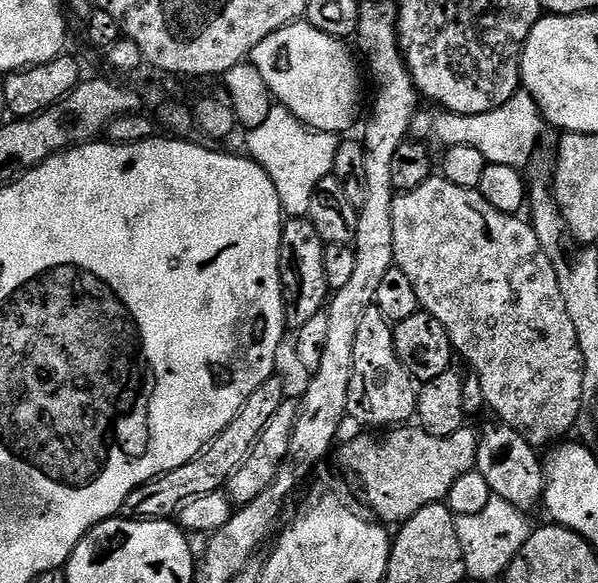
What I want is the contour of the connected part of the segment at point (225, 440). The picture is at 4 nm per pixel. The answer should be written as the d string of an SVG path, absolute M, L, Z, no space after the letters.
M280 376L268 378L266 384L262 384L248 397L235 420L197 458L182 464L182 468L174 468L174 472L166 472L160 478L134 488L134 492L130 492L130 496L126 496L124 501L123 517L168 520L191 498L197 498L215 490L223 491L232 473L248 459L262 432L266 432L266 424L274 420L274 412L282 408L284 401L286 401L286 394L284 394L283 380Z

